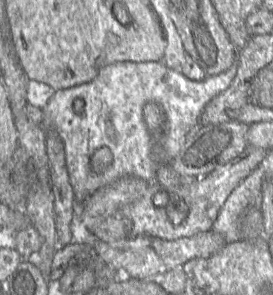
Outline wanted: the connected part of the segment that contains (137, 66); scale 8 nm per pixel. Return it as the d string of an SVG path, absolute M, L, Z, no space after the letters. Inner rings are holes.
M236 51L236 61L228 70L215 76L206 76L206 78L200 82L189 80L182 74L181 71L172 70L168 68L163 62L116 62L101 69L98 75L93 80L87 83L55 91L53 96L49 99L48 103L43 108L43 120L41 126L44 128L44 130L45 128L54 128L58 132L64 143L67 172L76 201L78 203L83 203L96 190L110 185L123 177L133 176L140 178L146 182L154 181L156 170L160 166L160 164L162 162L171 163L171 161L179 154L182 146L187 140L188 135L191 132L196 131L196 129L200 125L200 116L205 106L215 96L225 91L231 85L238 69L237 57L238 53ZM76 98L80 98L84 101L84 109L82 110L82 112L76 113L73 108L73 102ZM149 102L159 104L163 108L166 115L166 123L164 126L164 130L159 138L154 138L150 134L143 120L143 107Z

